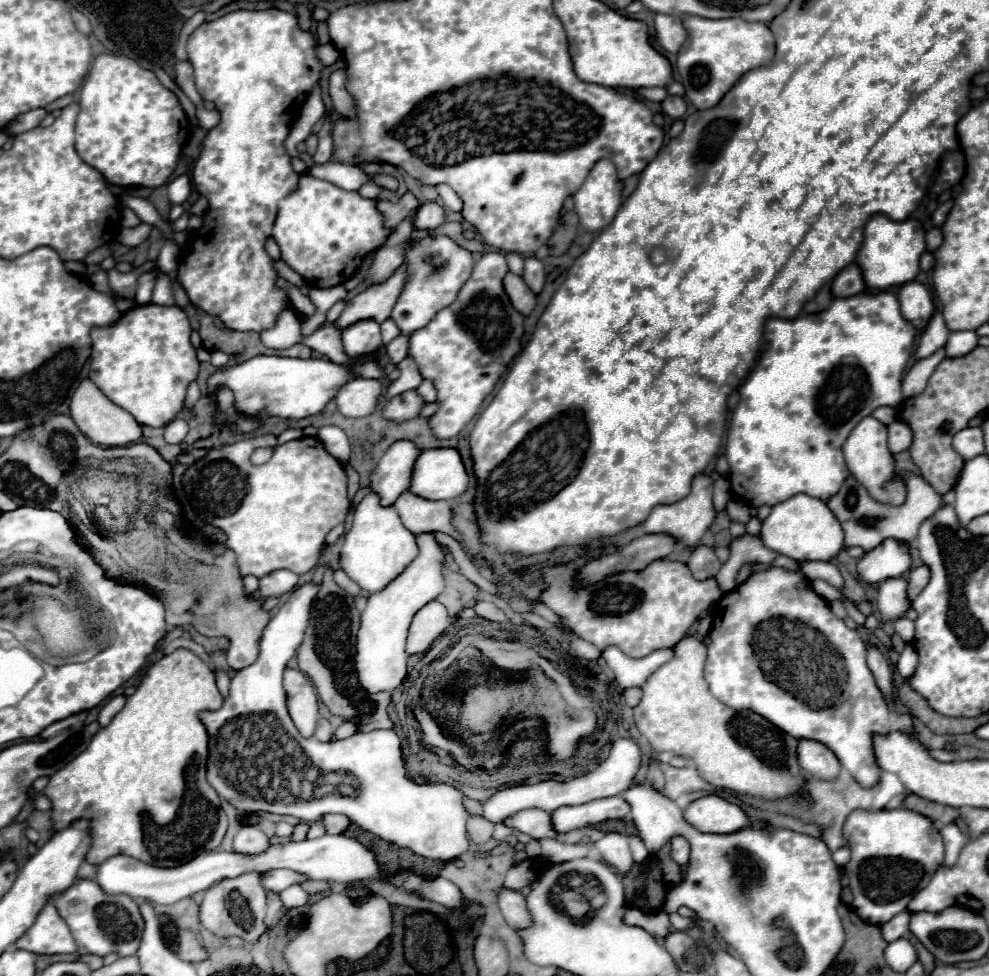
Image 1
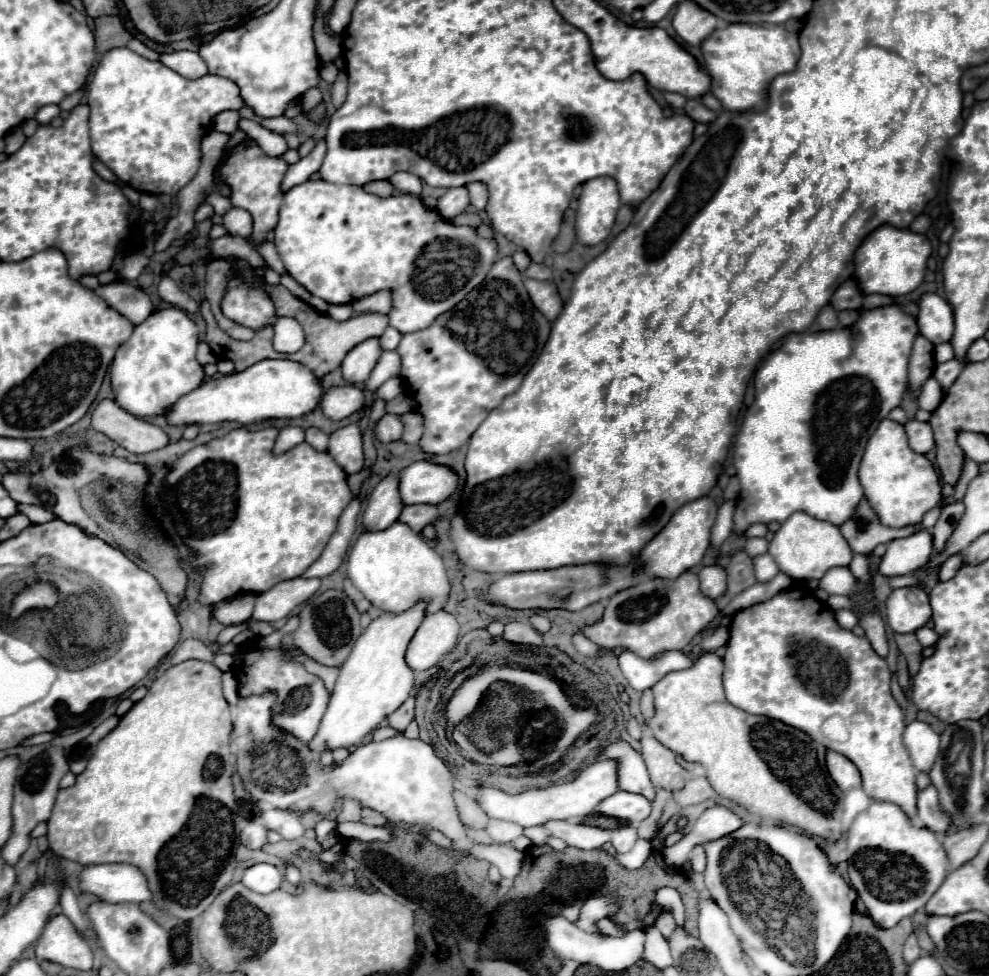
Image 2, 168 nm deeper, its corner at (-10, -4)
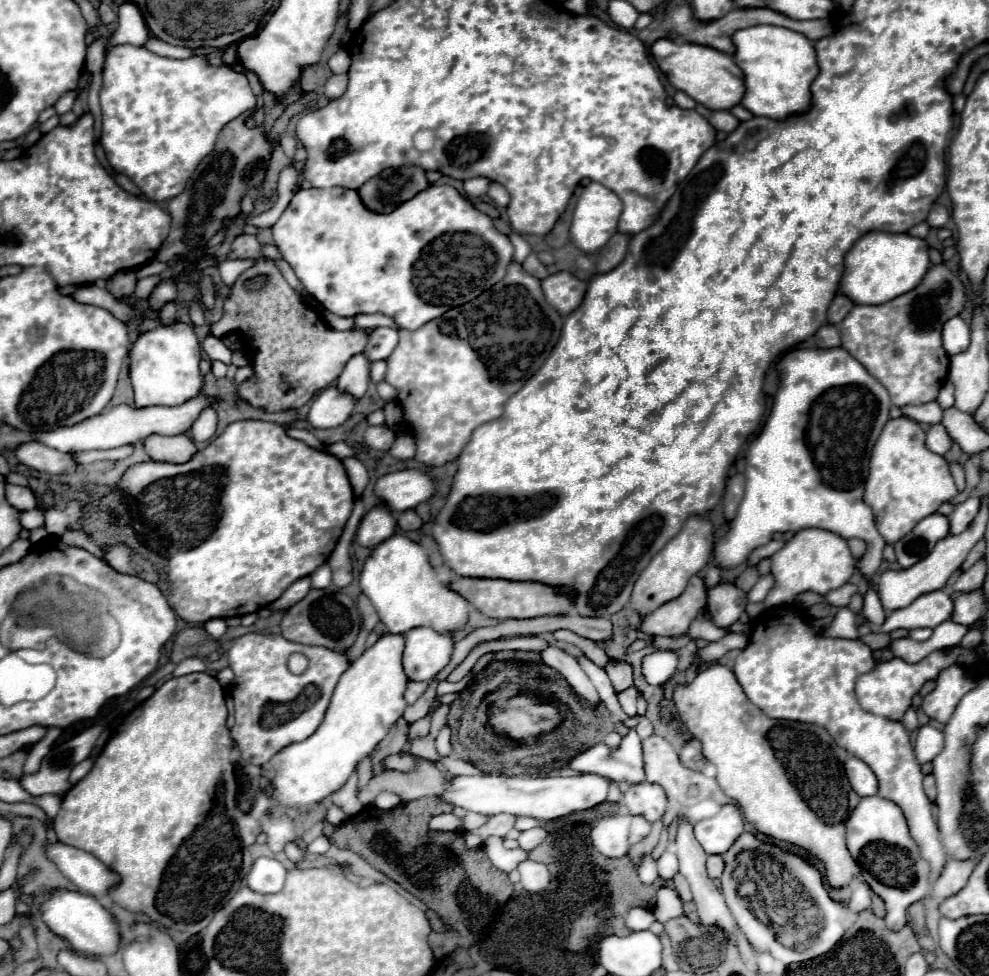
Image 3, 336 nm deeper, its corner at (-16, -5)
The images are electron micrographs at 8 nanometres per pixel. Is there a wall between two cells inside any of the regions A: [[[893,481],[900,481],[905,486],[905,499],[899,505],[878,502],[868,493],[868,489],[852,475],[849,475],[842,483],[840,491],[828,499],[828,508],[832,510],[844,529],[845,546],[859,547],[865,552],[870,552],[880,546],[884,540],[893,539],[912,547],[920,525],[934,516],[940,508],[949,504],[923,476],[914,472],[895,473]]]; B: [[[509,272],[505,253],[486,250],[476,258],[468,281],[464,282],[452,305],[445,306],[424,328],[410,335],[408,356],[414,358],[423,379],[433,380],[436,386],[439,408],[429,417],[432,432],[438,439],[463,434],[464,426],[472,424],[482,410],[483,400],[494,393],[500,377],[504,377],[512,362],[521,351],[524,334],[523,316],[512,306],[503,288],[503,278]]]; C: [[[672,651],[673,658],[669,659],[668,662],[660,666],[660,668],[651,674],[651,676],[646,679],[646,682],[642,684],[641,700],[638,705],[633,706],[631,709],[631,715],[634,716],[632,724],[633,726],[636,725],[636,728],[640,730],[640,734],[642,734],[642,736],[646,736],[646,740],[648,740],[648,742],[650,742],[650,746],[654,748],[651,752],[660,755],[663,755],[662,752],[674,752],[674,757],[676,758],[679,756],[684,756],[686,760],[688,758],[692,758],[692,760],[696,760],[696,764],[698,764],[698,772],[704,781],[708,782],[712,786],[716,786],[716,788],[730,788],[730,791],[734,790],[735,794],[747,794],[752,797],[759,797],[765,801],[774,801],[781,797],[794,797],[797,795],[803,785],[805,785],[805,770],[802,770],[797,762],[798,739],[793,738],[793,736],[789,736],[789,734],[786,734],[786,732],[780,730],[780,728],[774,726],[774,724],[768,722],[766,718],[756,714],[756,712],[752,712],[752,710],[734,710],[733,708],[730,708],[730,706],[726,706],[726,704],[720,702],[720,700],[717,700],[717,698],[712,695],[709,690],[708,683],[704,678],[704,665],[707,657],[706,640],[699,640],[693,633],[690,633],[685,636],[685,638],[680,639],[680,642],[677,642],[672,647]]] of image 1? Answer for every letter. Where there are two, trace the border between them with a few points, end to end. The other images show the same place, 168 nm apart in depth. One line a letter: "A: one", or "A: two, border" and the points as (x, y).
A: one
B: one
C: one

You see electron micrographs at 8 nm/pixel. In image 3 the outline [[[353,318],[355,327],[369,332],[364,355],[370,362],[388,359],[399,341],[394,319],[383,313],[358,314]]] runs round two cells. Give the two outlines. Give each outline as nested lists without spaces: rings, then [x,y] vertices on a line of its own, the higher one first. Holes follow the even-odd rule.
[[[383,313],[358,314],[353,318],[355,320],[355,327],[364,329],[366,332],[371,332],[377,327],[397,328],[394,319]]]
[[[377,327],[369,332],[368,337],[369,341],[363,352],[370,362],[388,359],[399,341],[398,329],[391,327]]]

